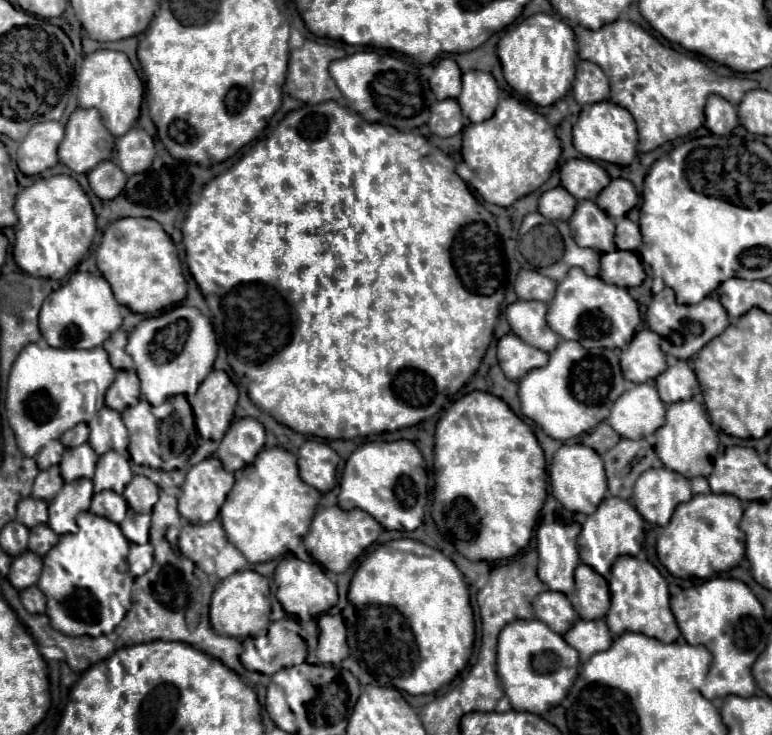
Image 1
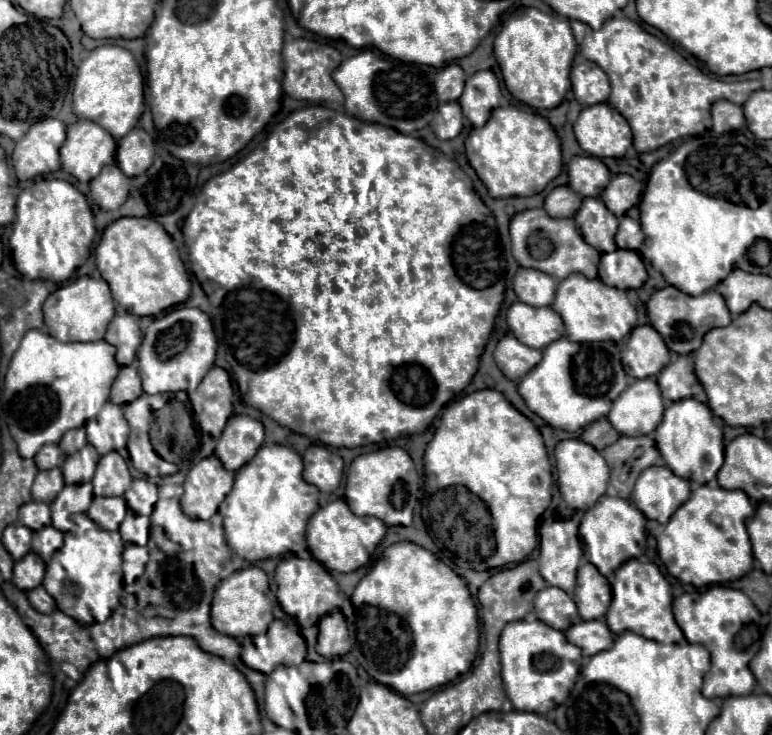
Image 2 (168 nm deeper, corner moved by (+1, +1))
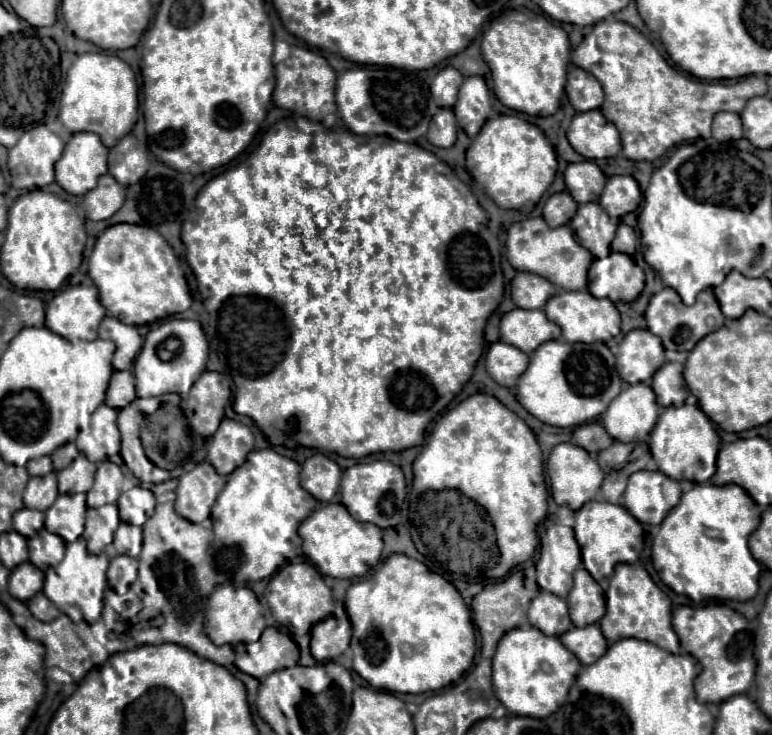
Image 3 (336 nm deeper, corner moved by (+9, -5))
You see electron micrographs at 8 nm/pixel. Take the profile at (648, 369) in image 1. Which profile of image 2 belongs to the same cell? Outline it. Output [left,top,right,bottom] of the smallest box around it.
[622,325,670,379]

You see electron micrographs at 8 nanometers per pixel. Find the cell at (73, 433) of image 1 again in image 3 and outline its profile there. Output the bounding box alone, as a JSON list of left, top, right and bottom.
[50,443,80,471]

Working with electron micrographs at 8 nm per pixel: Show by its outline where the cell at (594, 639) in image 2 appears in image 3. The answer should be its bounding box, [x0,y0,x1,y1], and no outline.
[560,625,608,665]

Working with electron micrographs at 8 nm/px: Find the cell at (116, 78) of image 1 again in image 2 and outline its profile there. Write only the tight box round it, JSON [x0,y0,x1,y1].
[72,45,144,139]

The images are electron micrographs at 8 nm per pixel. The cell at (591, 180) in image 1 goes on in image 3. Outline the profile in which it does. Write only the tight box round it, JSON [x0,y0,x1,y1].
[564,161,606,203]

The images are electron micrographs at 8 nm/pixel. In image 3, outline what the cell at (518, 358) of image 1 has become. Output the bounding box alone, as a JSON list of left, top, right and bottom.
[486,341,528,387]

